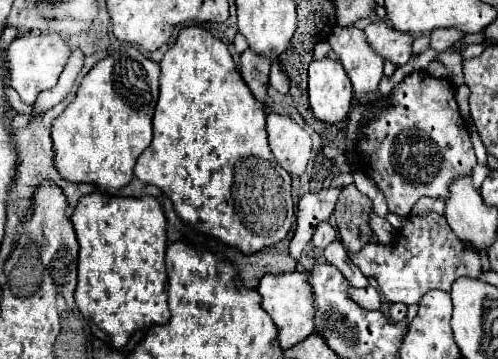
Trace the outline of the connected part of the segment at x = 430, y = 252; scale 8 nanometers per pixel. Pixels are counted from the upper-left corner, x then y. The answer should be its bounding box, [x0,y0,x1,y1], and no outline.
[350,211,482,305]

